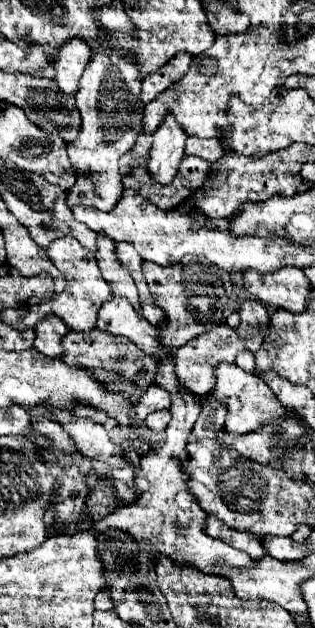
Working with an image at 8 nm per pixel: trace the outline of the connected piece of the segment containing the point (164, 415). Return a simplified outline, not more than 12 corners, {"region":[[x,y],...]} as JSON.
{"region":[[170,410],[152,412],[146,426],[164,430],[170,422]]}

